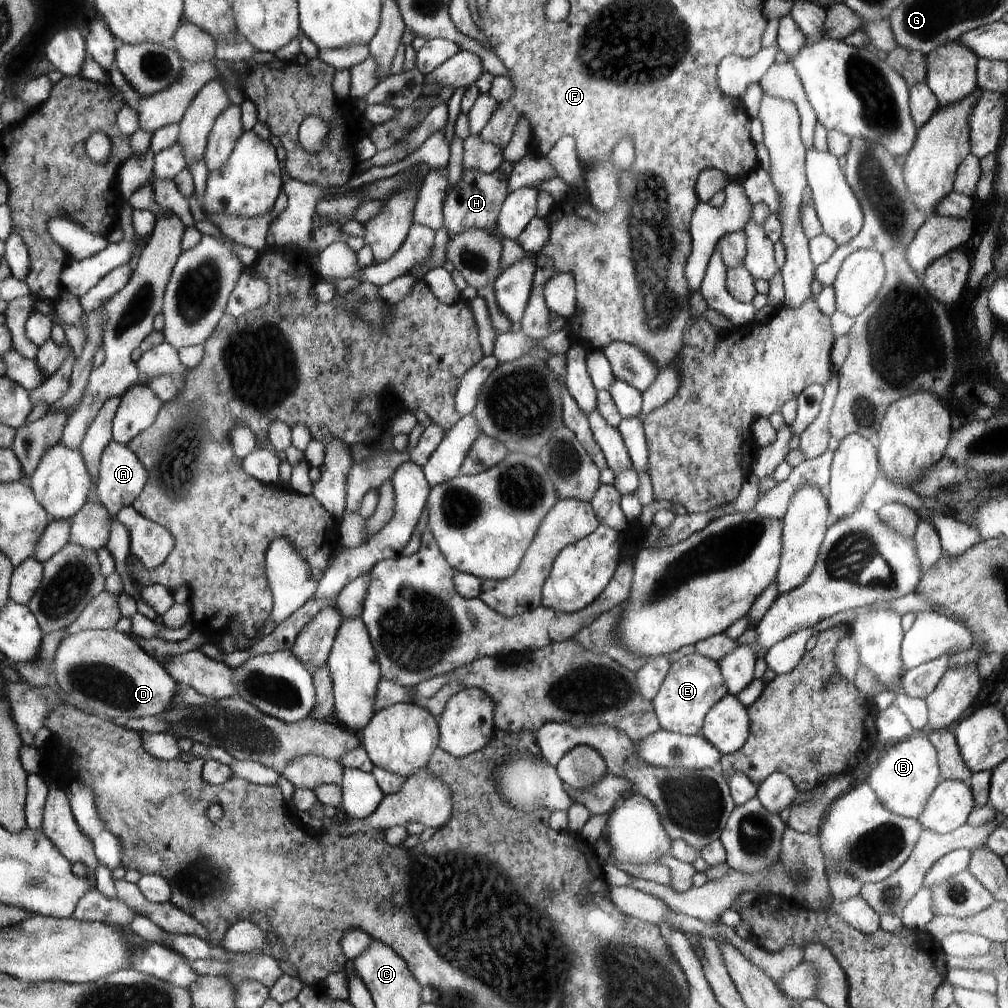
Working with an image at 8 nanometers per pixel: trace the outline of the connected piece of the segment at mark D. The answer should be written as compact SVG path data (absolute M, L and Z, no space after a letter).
M117 628L69 633L57 652L58 687L83 711L126 727L130 719L165 713L178 694L178 681L131 635Z

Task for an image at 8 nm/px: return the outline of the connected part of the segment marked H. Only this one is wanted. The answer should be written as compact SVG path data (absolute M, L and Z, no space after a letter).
M463 168L461 177L447 190L443 202L443 226L450 239L470 229L498 229L501 206L510 194L509 176L510 174L500 168L491 173Z

